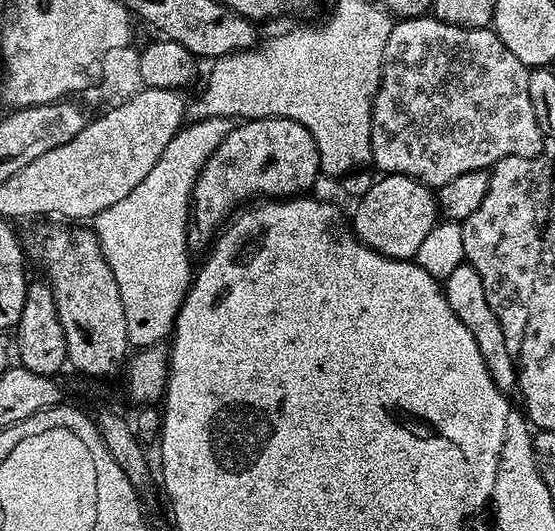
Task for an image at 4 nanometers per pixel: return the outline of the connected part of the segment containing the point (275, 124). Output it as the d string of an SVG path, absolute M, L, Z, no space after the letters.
M263 117L258 120L246 120L230 127L227 138L223 138L223 142L219 142L217 149L211 154L211 158L207 158L193 187L189 222L190 249L208 249L218 229L238 211L237 203L240 200L249 200L252 196L257 196L256 198L300 196L308 193L312 189L309 187L316 182L317 176L321 175L319 146L315 146L315 138L311 136L311 131L307 130L307 126L292 121L291 118Z

